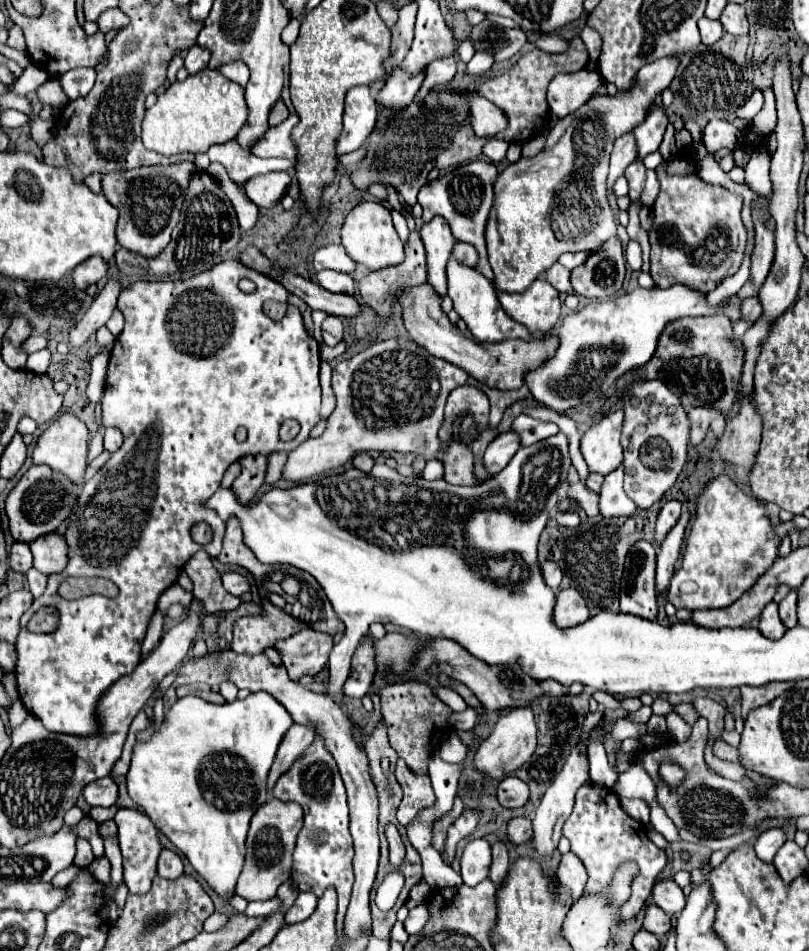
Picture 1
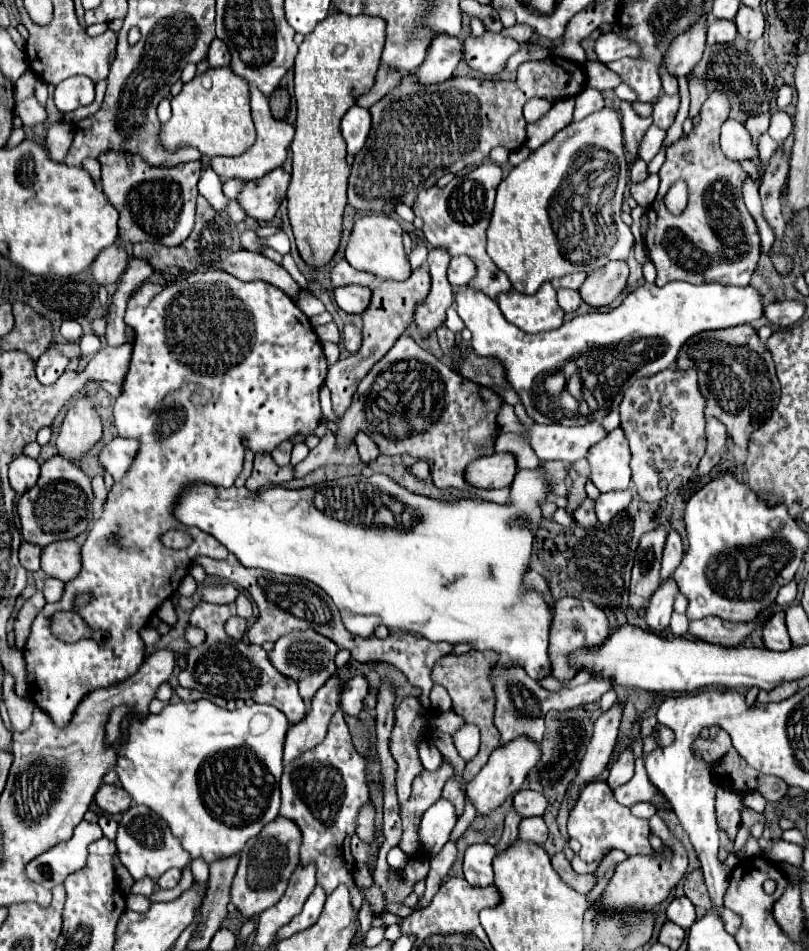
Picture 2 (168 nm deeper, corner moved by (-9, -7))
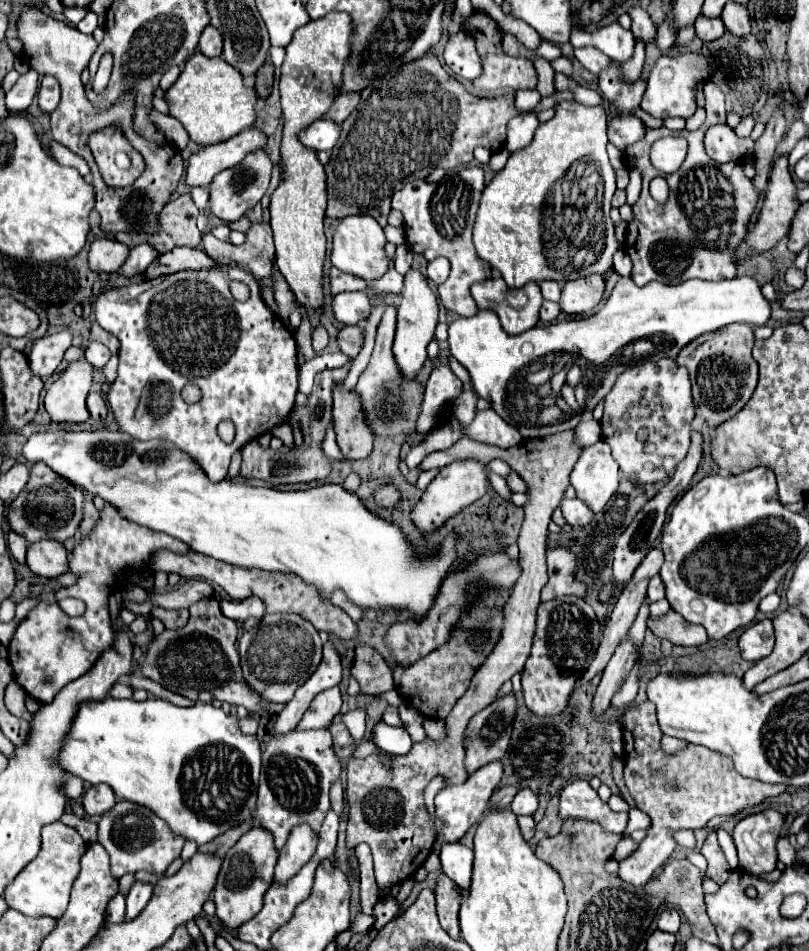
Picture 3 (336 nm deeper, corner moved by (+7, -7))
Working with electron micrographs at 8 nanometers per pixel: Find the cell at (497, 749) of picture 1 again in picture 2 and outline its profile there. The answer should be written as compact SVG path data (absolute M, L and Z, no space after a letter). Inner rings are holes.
M520 735L500 747L496 747L496 751L490 755L488 763L480 769L480 773L466 785L466 793L472 799L474 807L478 813L486 815L492 809L496 809L498 805L502 805L508 797L516 795L528 775L528 771L532 767L536 767L536 761L540 761L540 743L532 741L526 735Z

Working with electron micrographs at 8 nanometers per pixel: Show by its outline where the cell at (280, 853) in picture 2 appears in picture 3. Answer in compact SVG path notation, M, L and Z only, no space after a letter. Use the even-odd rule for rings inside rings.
M252 827L246 835L242 835L238 843L226 853L212 898L216 906L216 916L228 929L238 929L262 909L264 893L268 891L274 875L276 859L278 851L274 847L272 835L266 829L258 827Z

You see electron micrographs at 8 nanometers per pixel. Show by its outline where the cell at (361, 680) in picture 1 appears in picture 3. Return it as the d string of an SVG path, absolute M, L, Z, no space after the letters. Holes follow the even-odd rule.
M332 687L332 689L326 689L322 693L318 693L314 697L310 709L304 713L302 721L298 723L296 731L330 727L332 717L340 713L340 705L342 705L342 697L340 697L340 689L338 687Z

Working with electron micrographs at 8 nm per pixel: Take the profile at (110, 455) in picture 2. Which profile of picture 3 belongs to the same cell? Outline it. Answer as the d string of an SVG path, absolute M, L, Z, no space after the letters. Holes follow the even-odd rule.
M54 429L54 431L40 431L40 433L34 433L28 437L24 449L22 449L22 455L28 459L30 465L34 465L36 461L42 461L46 463L54 473L58 473L60 477L68 479L72 485L78 485L82 489L86 489L90 495L94 497L102 497L106 503L112 503L122 515L124 519L130 519L132 523L138 523L142 527L148 527L148 529L154 529L154 531L162 531L170 537L176 537L180 541L184 541L192 551L196 553L202 553L202 555L208 555L208 557L214 557L218 561L226 561L230 565L238 565L238 567L258 567L258 569L264 569L264 571L280 571L280 573L296 573L300 575L306 583L312 583L316 585L322 595L328 599L332 595L334 589L342 589L348 599L352 603L356 603L358 607L372 607L372 609L382 609L382 607L394 607L394 609L410 609L414 619L422 619L426 615L426 611L430 609L438 589L440 589L440 583L442 579L446 577L450 565L454 563L456 559L456 541L458 541L458 535L456 533L450 533L440 551L434 555L434 557L416 557L412 545L404 539L402 531L394 525L394 523L388 523L376 515L372 515L364 505L362 501L354 495L354 493L348 493L342 485L322 485L322 487L314 487L314 489L308 489L308 491L276 491L276 489L270 489L270 487L250 487L250 485L244 485L244 483L236 483L236 481L220 481L220 483L212 483L206 473L200 469L200 465L188 457L188 453L176 449L172 443L168 441L162 441L162 439L150 439L150 441L138 441L138 439L132 439L128 433L124 431L62 431L62 429Z

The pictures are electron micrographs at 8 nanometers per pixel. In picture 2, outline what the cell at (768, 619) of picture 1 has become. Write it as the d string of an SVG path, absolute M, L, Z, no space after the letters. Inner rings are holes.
M782 611L774 613L770 617L770 621L764 625L762 639L764 639L764 647L772 649L772 651L788 651L792 647L788 631L786 631L786 623L784 623L784 613Z

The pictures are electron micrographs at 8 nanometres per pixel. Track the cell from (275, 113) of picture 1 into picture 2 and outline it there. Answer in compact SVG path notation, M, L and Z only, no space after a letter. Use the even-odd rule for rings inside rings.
M280 87L270 97L270 111L278 121L284 121L288 115L288 109L290 109L290 95L284 87Z

